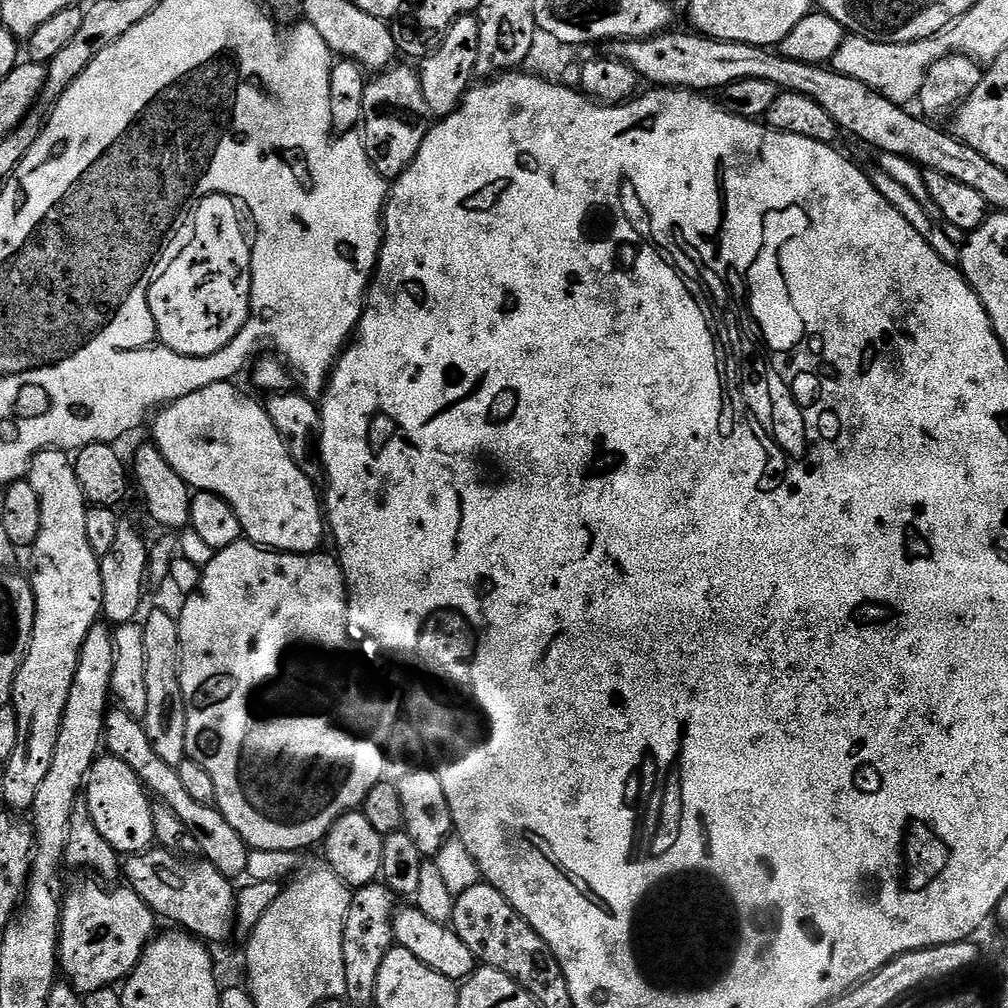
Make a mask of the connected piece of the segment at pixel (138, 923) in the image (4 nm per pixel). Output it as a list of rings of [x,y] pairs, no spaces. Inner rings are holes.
[[[103,883],[80,884],[76,892],[63,897],[60,914],[60,936],[58,939],[58,968],[64,972],[75,992],[87,994],[119,985],[127,980],[128,975],[136,969],[136,963],[142,958],[144,948],[157,935],[158,917],[134,890],[127,886],[112,888]]]

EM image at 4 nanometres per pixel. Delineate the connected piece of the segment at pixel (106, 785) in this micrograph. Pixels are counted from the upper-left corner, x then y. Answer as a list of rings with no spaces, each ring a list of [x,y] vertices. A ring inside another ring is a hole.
[[[100,754],[88,771],[87,781],[82,789],[83,799],[98,826],[98,834],[114,846],[121,854],[146,852],[154,844],[154,818],[152,817],[153,801],[140,783],[138,774],[126,766],[117,756]]]

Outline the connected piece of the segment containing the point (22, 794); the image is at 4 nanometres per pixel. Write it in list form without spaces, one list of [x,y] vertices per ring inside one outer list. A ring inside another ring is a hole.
[[[45,448],[33,456],[32,463],[28,465],[26,479],[30,486],[34,486],[34,494],[38,494],[40,503],[40,528],[36,532],[36,540],[30,545],[30,579],[32,593],[36,599],[36,613],[34,630],[30,634],[30,646],[26,650],[26,658],[14,678],[12,687],[10,706],[18,714],[18,746],[14,746],[14,754],[3,765],[4,800],[9,804],[5,805],[20,814],[31,809],[38,794],[38,786],[42,786],[46,773],[50,771],[50,758],[54,758],[54,746],[58,746],[58,730],[62,726],[62,714],[66,710],[66,698],[70,698],[74,670],[78,670],[82,642],[86,642],[86,634],[90,634],[90,630],[102,616],[100,557],[94,554],[94,550],[90,550],[90,542],[86,535],[86,514],[90,505],[84,499],[82,486],[78,486],[78,474],[73,457],[59,448]]]

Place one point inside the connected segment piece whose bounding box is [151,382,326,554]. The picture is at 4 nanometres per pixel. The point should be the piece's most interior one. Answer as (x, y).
(220, 440)

